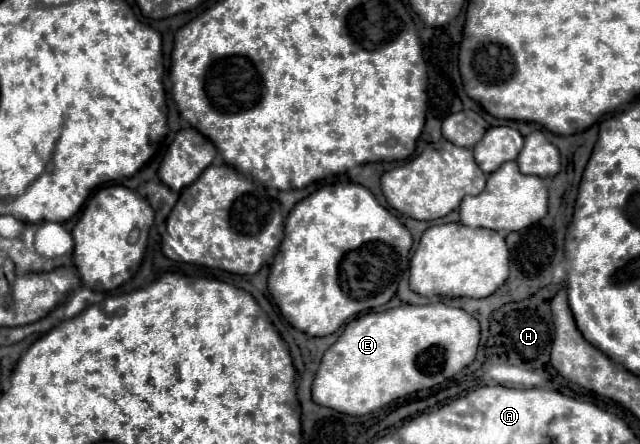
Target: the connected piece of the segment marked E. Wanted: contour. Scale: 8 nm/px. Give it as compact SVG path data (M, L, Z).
M443 302L429 306L401 304L385 312L364 312L345 326L339 340L323 354L313 380L313 400L321 406L351 416L375 412L395 400L411 396L417 390L427 390L453 378L475 358L479 338L479 322L465 310L445 306Z

